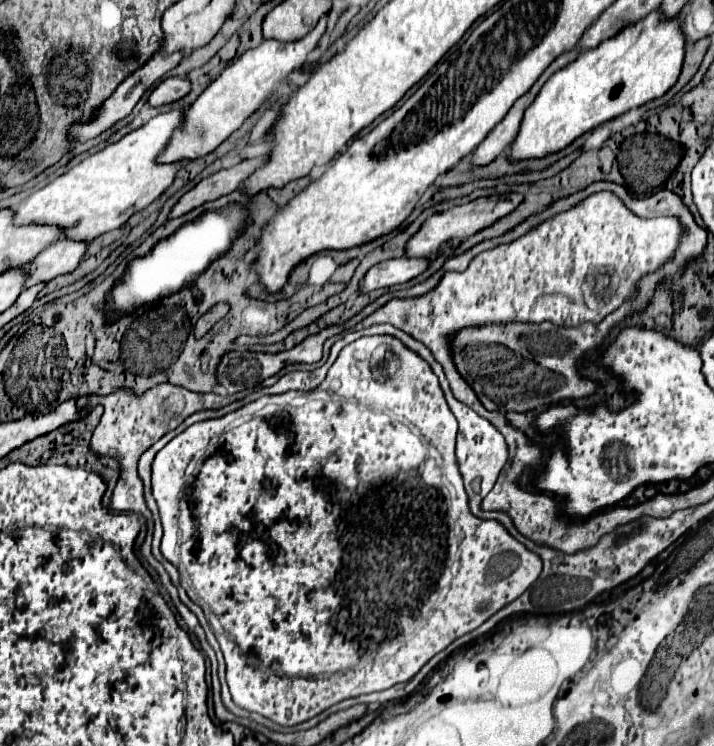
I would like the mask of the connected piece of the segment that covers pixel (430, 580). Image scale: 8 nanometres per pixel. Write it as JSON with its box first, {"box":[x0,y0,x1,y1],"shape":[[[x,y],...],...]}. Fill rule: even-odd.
{"box":[152,336,542,726],"shape":[[[370,336],[370,338],[360,338],[360,340],[352,342],[350,346],[346,346],[346,348],[340,352],[338,360],[336,360],[334,366],[328,370],[328,378],[322,382],[322,386],[308,392],[308,396],[312,396],[312,398],[306,400],[304,404],[266,404],[266,406],[260,408],[254,416],[244,416],[244,414],[242,414],[242,408],[240,408],[240,410],[236,410],[236,412],[232,412],[232,414],[228,414],[228,416],[224,416],[224,418],[220,418],[220,420],[206,420],[206,422],[192,424],[192,426],[186,428],[180,436],[176,436],[170,444],[166,444],[166,446],[156,454],[154,464],[152,464],[152,494],[154,494],[156,502],[158,502],[160,519],[163,526],[163,537],[160,544],[161,553],[163,556],[166,556],[166,560],[169,562],[174,562],[174,564],[180,562],[180,566],[176,566],[176,568],[178,568],[178,572],[180,572],[182,586],[184,586],[187,595],[194,600],[194,604],[197,604],[198,608],[203,610],[207,621],[210,622],[210,628],[212,628],[212,632],[216,640],[218,640],[220,650],[222,654],[224,654],[224,660],[226,660],[226,680],[228,680],[228,686],[230,686],[232,700],[234,700],[238,706],[242,706],[242,708],[246,708],[246,710],[250,710],[250,712],[258,712],[258,714],[262,714],[262,716],[266,716],[266,718],[278,722],[280,726],[296,726],[296,724],[300,724],[300,722],[306,722],[306,720],[314,718],[316,714],[324,712],[326,708],[330,708],[330,706],[334,706],[334,704],[338,704],[338,702],[342,702],[342,700],[346,700],[346,698],[354,698],[354,696],[360,696],[360,694],[370,694],[370,692],[386,690],[386,688],[396,686],[396,684],[400,684],[400,682],[408,682],[412,676],[416,676],[416,674],[420,672],[420,668],[422,668],[432,656],[436,656],[438,652],[442,652],[448,644],[452,644],[452,642],[458,640],[460,636],[464,636],[464,634],[476,630],[478,626],[482,626],[490,616],[494,616],[494,614],[496,614],[500,608],[504,608],[506,604],[514,602],[524,590],[528,590],[528,588],[536,582],[536,578],[538,578],[540,572],[542,572],[542,560],[540,560],[536,554],[532,554],[530,550],[526,550],[518,540],[514,540],[512,536],[508,536],[506,530],[502,532],[502,528],[504,528],[502,524],[498,524],[498,522],[494,522],[494,520],[478,520],[478,518],[474,518],[474,516],[468,512],[468,500],[466,500],[466,492],[464,492],[464,486],[462,486],[462,476],[460,476],[460,472],[458,472],[458,468],[456,468],[456,456],[454,456],[454,444],[456,444],[456,432],[458,432],[456,418],[452,416],[452,412],[450,412],[450,408],[448,408],[448,404],[446,404],[446,400],[444,400],[444,394],[442,394],[442,390],[440,390],[440,384],[438,384],[438,380],[436,380],[436,374],[432,374],[430,366],[428,366],[418,354],[410,352],[400,340],[396,340],[396,338],[392,338],[392,336]],[[220,435],[221,441],[219,439],[214,454],[210,455],[207,450],[208,442],[210,442],[212,438],[220,438]],[[204,452],[206,456],[210,458],[206,458],[206,460],[202,462],[202,468],[200,468],[196,480],[192,482],[192,492],[186,492],[184,498],[180,500],[180,491],[184,489],[186,484],[184,479],[186,466],[188,466],[188,462],[197,454]],[[184,500],[188,500],[190,504],[200,506],[201,514],[195,514],[193,508],[189,504],[186,507]],[[431,528],[447,528],[448,530],[446,543],[447,552],[444,562],[440,562],[440,554],[424,554],[424,552],[428,552],[428,544],[432,544],[432,540],[422,540],[424,536],[420,536],[420,532],[418,531],[420,529]],[[390,622],[398,622],[398,630],[396,630],[396,626],[390,628]]]}

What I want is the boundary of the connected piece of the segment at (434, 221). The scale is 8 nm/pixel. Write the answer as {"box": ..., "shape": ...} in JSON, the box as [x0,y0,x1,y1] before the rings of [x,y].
{"box":[406,194,524,258],"shape":[[[508,194],[508,196],[504,196],[504,198],[478,198],[478,200],[468,202],[468,204],[464,204],[464,206],[452,208],[452,210],[448,210],[448,212],[434,214],[434,216],[430,216],[430,218],[424,222],[424,226],[410,238],[410,242],[408,242],[408,246],[406,246],[406,256],[412,256],[412,258],[416,258],[416,256],[428,256],[428,252],[434,252],[436,248],[440,248],[440,246],[442,246],[446,240],[450,240],[450,238],[460,238],[460,240],[464,240],[464,238],[468,238],[468,236],[472,236],[472,234],[478,234],[480,230],[492,226],[496,220],[500,220],[500,218],[512,214],[512,212],[518,208],[518,204],[520,204],[522,200],[524,200],[522,194]]]}

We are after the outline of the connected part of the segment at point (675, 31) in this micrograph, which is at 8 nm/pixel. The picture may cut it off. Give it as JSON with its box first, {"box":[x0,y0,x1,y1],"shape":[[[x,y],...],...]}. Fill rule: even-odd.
{"box":[506,10,684,162],"shape":[[[654,10],[640,24],[626,28],[600,48],[592,48],[592,52],[582,52],[574,62],[558,70],[526,108],[520,132],[508,146],[506,158],[510,162],[546,158],[630,108],[664,96],[676,84],[684,62],[680,20],[682,16],[666,20],[660,10]]]}

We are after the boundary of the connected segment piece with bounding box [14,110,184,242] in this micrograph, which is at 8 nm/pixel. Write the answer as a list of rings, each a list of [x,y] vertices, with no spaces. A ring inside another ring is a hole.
[[[184,110],[158,114],[116,144],[88,156],[42,190],[32,192],[14,208],[14,224],[58,226],[62,230],[62,238],[74,242],[92,242],[104,232],[120,228],[134,212],[152,204],[172,184],[180,164],[156,164],[154,158],[164,150],[164,144],[172,138],[174,128],[180,126],[182,114]]]

